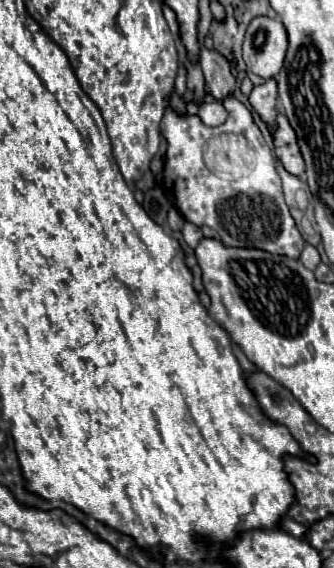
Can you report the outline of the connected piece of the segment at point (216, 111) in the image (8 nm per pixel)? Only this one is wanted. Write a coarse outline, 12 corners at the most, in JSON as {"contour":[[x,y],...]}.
{"contour":[[219,101],[205,103],[199,117],[205,125],[215,127],[227,119]]}

